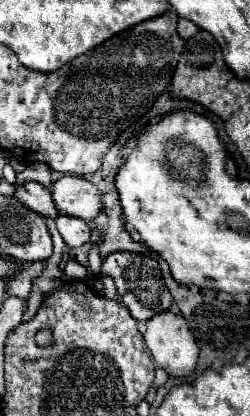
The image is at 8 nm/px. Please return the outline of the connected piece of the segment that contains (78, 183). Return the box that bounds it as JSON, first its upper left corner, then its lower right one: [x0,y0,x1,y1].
[51,175,103,221]

